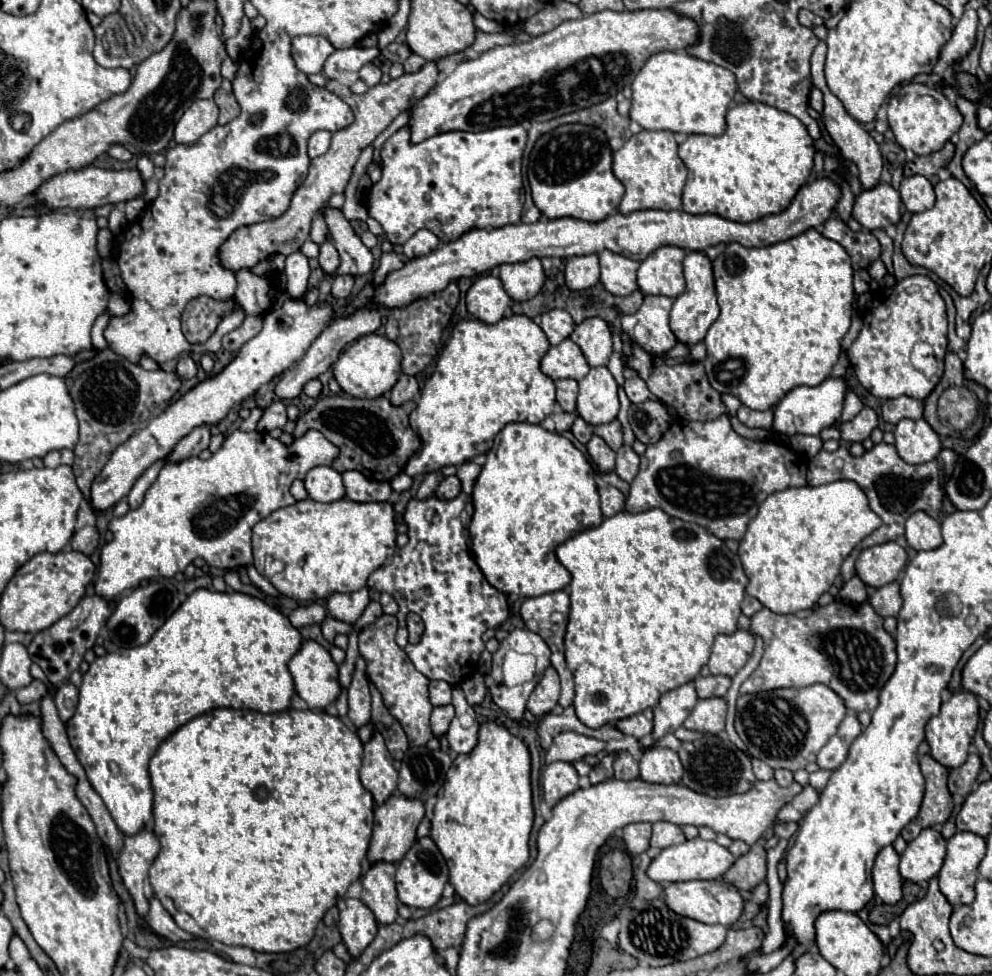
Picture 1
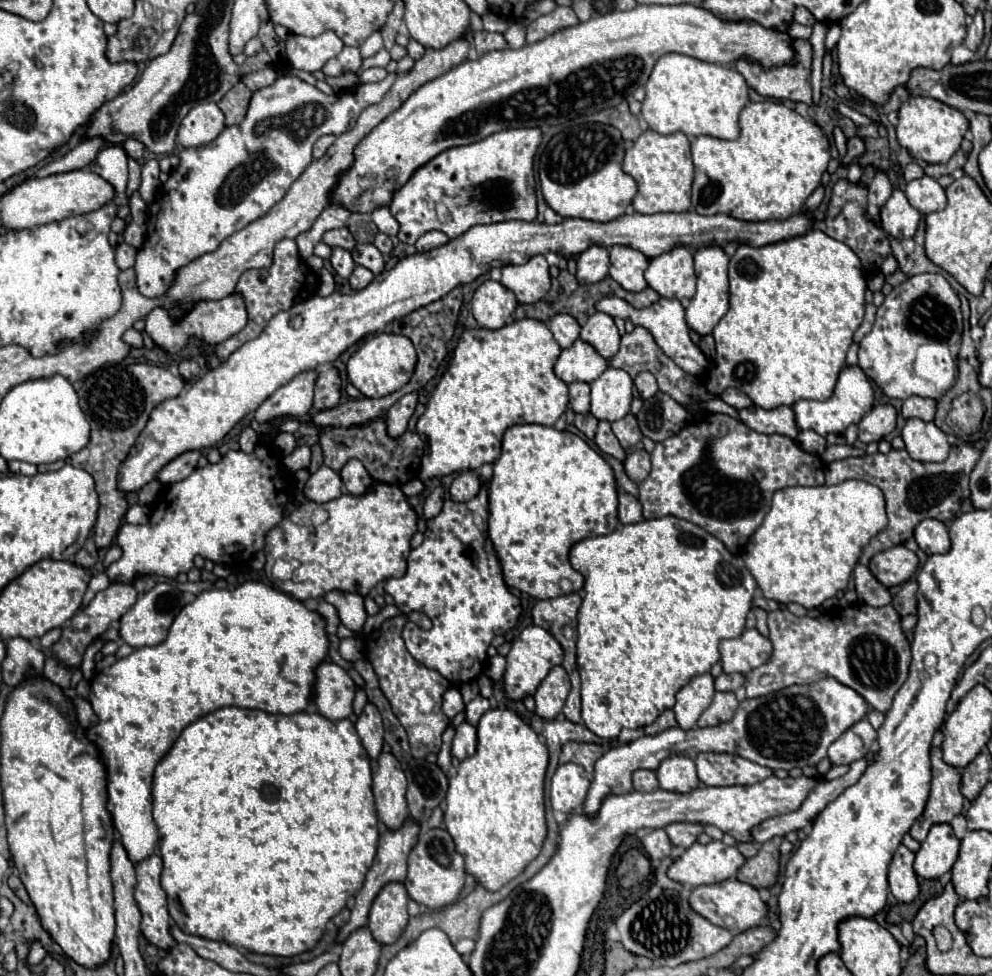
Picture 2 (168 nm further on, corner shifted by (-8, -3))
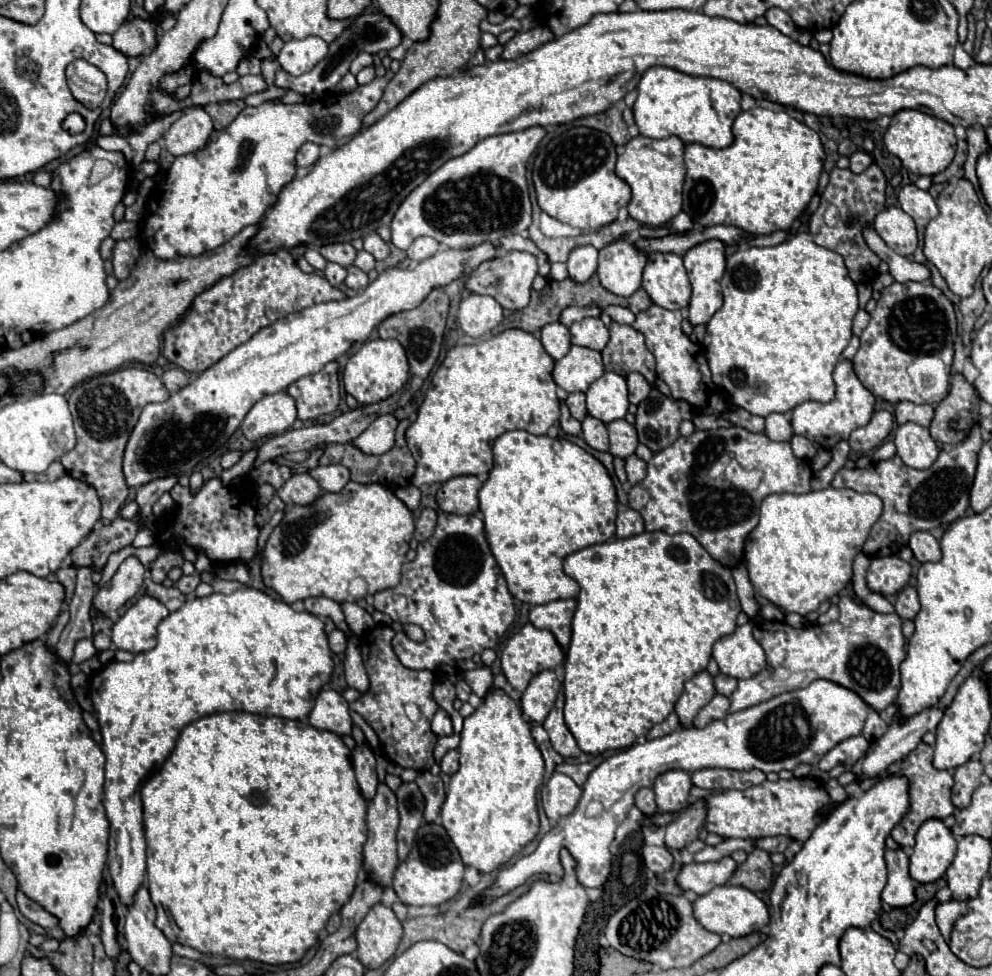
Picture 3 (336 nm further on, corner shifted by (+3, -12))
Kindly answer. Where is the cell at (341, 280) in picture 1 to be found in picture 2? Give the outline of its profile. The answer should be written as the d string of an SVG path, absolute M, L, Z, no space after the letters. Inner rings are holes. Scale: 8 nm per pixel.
M356 265L356 269L354 269L352 275L350 275L350 285L352 285L352 289L362 289L362 287L366 287L372 279L374 279L374 273L372 273L370 269L366 269L366 267L362 267L362 265Z

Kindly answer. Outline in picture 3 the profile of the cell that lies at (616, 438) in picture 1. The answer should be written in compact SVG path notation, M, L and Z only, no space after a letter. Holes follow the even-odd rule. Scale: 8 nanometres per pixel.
M613 420L607 424L607 430L609 430L609 442L611 442L611 448L609 452L613 456L619 456L619 458L627 458L635 452L637 448L637 432L635 432L635 426L625 422L625 420Z

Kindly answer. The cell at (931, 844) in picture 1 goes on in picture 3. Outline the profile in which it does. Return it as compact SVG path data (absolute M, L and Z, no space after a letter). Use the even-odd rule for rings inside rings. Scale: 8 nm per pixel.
M927 820L919 832L909 856L909 874L915 882L927 884L939 880L951 864L957 842L943 820Z

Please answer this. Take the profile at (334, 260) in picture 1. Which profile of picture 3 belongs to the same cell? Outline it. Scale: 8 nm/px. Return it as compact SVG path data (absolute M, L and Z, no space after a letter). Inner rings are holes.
M327 262L325 278L329 280L329 284L331 284L331 286L341 286L341 284L343 284L343 280L345 280L345 276L347 276L347 272L345 272L345 268L343 268L343 266Z

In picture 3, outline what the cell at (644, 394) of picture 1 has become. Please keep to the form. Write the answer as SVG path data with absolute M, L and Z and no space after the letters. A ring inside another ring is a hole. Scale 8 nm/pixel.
M637 372L627 376L627 388L629 388L629 402L631 404L639 404L641 400L645 400L649 396L649 390L651 390L647 380Z

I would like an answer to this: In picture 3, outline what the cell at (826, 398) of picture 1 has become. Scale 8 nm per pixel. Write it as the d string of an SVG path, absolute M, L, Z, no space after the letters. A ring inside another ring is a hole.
M841 360L835 366L835 398L827 404L821 402L803 402L797 408L793 408L793 418L791 418L791 426L795 434L805 436L811 442L817 442L819 446L831 450L839 440L847 440L849 434L859 428L865 426L871 420L873 414L873 406L875 406L875 398L873 394L857 380L851 362L849 360Z

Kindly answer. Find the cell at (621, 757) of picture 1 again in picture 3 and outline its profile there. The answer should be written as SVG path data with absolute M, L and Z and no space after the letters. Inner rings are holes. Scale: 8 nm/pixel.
M641 788L641 790L635 794L635 806L637 806L643 814L653 814L653 812L657 810L653 790L651 790L651 788Z

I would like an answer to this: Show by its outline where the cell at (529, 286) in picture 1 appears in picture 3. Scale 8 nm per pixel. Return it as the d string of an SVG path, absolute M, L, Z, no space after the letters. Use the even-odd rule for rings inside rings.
M507 252L497 256L495 260L483 262L479 268L475 268L469 276L467 288L475 294L487 294L493 296L505 310L521 310L531 300L531 282L537 276L537 260L533 254L527 252Z

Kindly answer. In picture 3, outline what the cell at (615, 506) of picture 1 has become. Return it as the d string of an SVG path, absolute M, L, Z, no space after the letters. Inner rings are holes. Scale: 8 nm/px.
M625 508L617 514L617 538L627 538L643 532L643 518L631 508Z

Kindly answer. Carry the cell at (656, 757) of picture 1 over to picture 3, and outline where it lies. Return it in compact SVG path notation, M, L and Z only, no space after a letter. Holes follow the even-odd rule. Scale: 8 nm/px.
M667 770L655 778L655 802L661 812L679 812L687 806L691 778L685 770Z

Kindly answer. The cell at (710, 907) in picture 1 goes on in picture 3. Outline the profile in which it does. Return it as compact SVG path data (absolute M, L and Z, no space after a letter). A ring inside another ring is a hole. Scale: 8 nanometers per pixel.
M717 886L709 894L699 896L693 902L693 916L709 932L727 934L731 938L741 938L751 932L757 932L769 922L769 912L765 902L741 886Z

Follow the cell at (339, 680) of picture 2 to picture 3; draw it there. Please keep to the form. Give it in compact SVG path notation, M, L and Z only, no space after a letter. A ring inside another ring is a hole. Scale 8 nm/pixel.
M323 688L317 698L315 706L309 714L309 724L319 730L329 730L335 734L351 734L351 716L347 700L333 688Z

